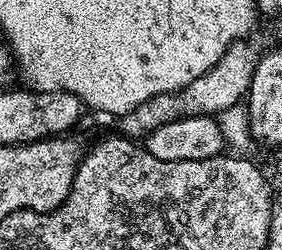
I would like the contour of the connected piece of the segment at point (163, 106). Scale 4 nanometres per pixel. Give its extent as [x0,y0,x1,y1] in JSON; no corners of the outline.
[120,39,258,138]

